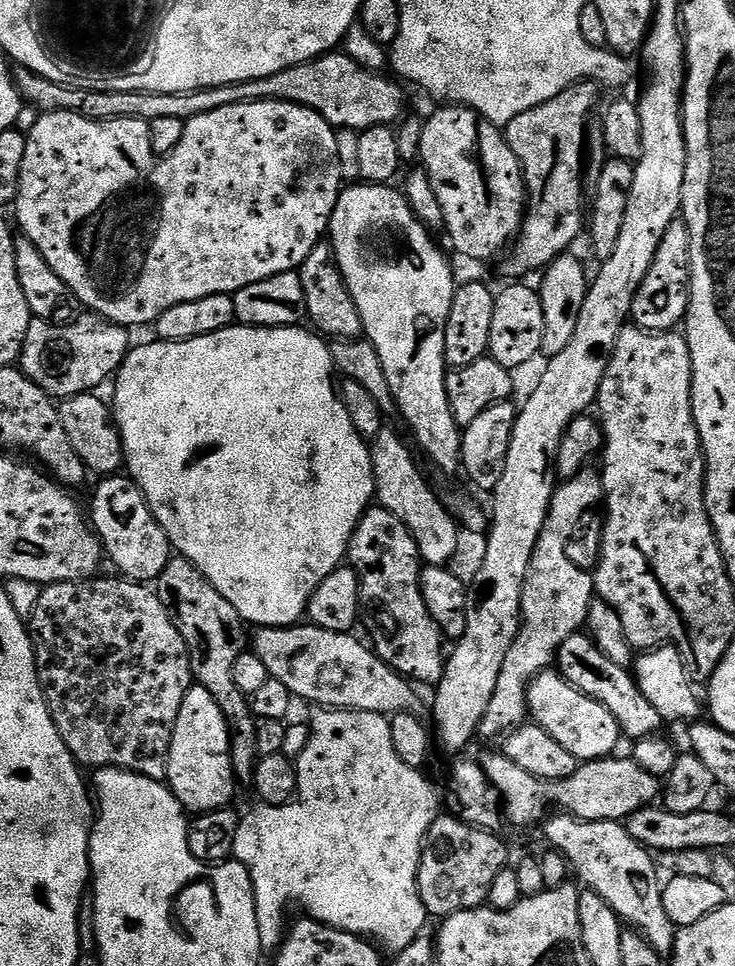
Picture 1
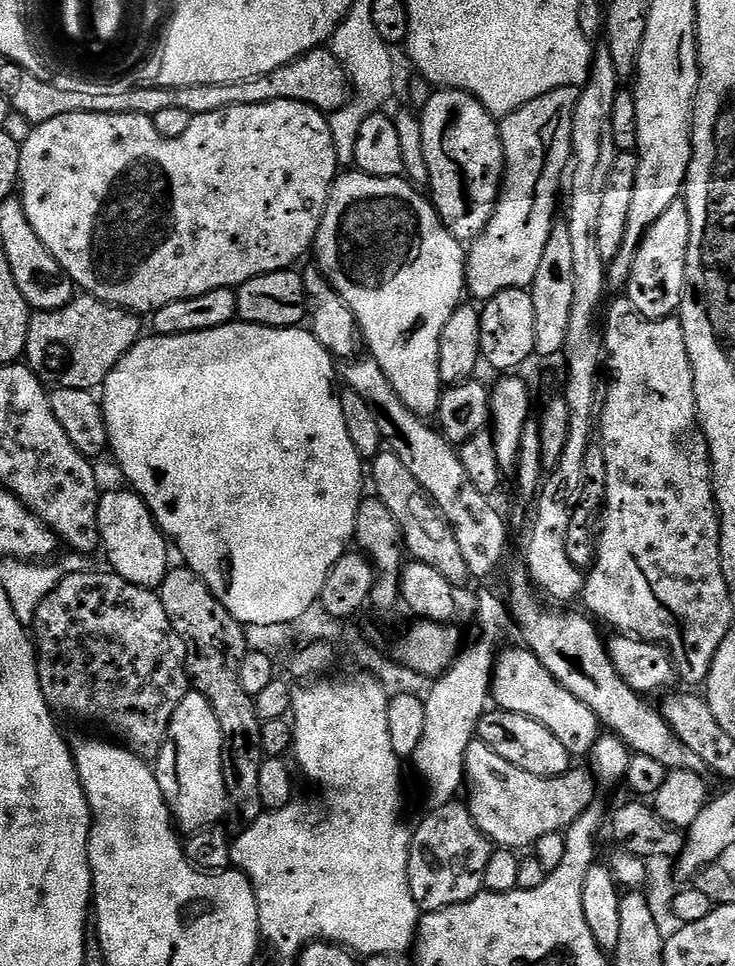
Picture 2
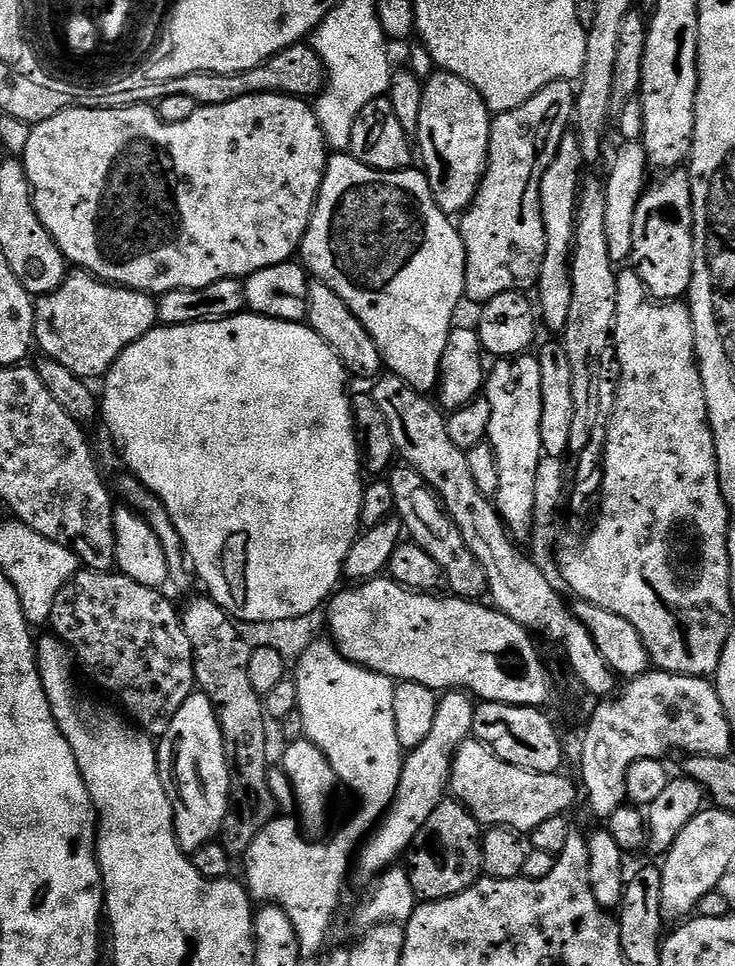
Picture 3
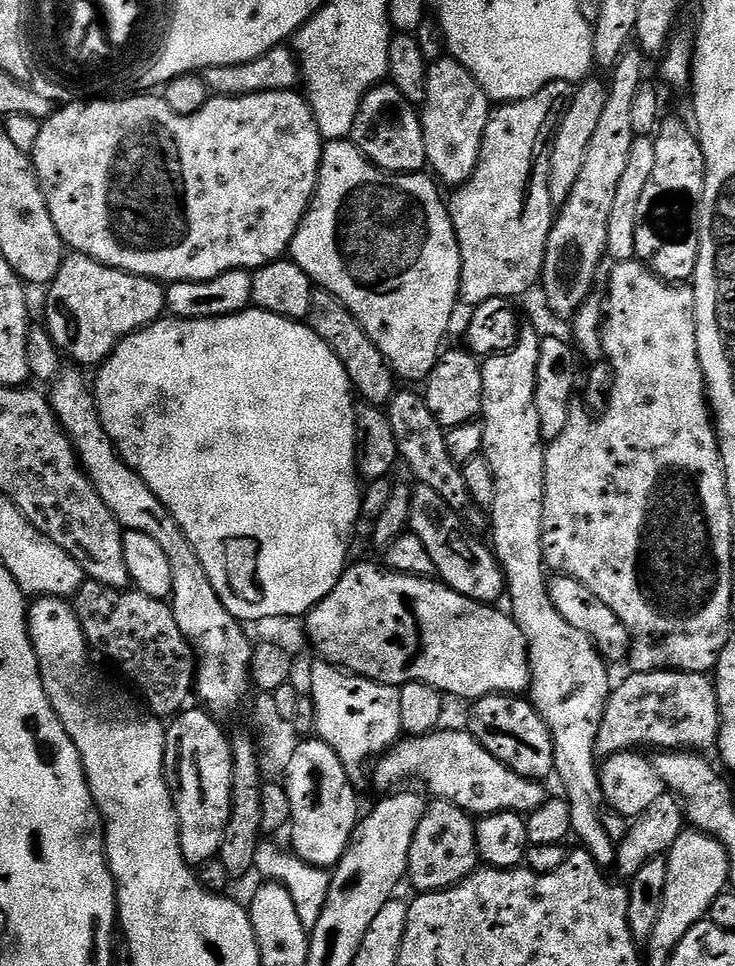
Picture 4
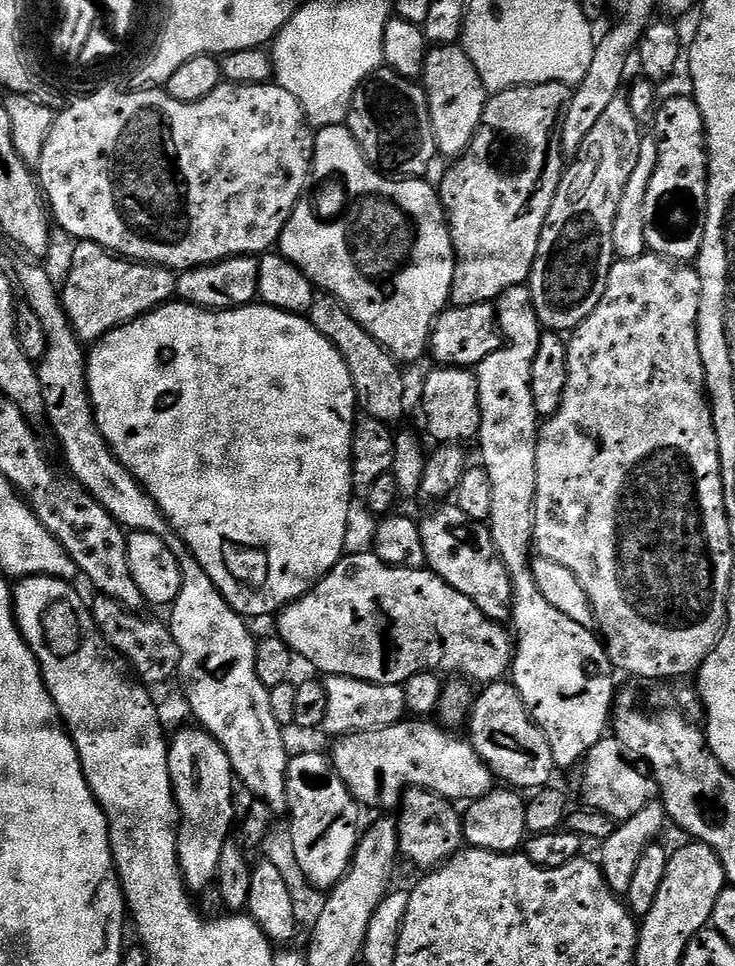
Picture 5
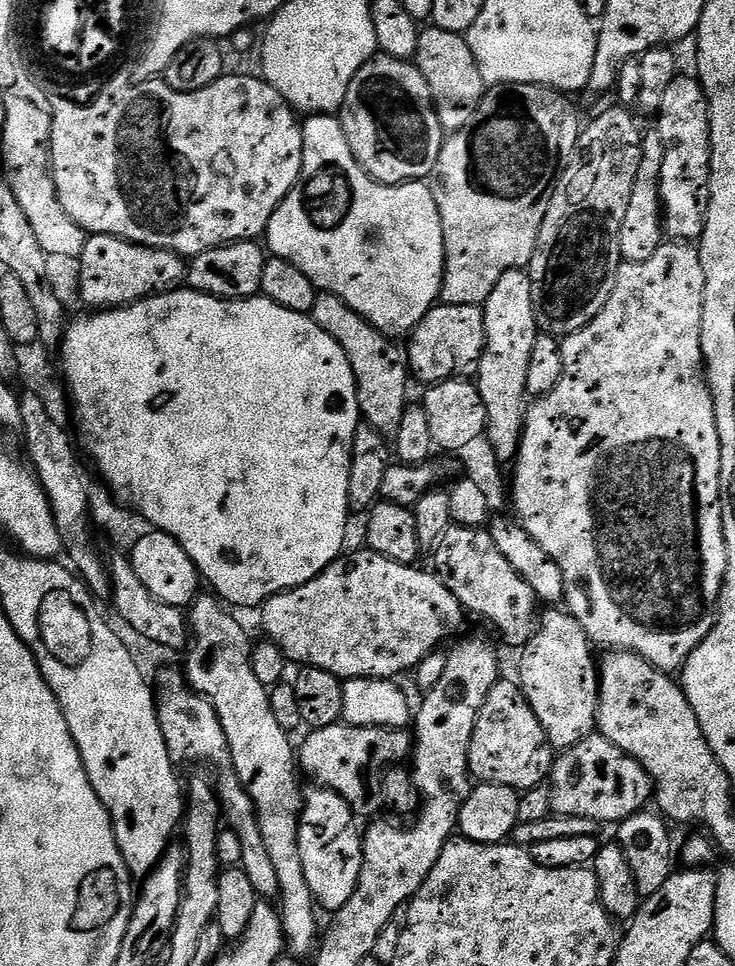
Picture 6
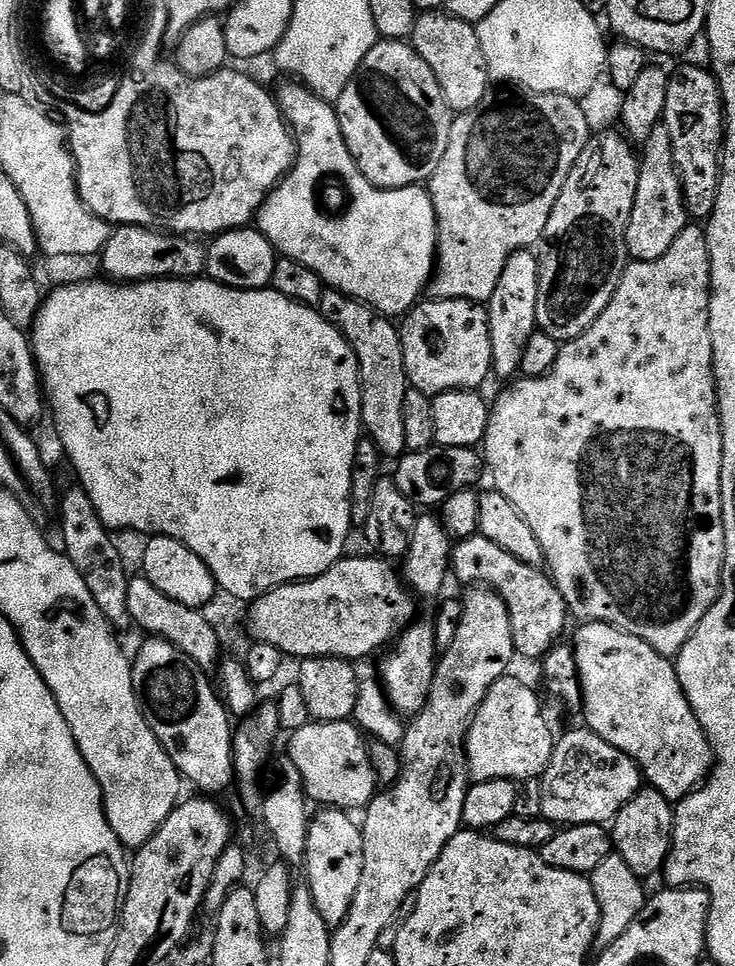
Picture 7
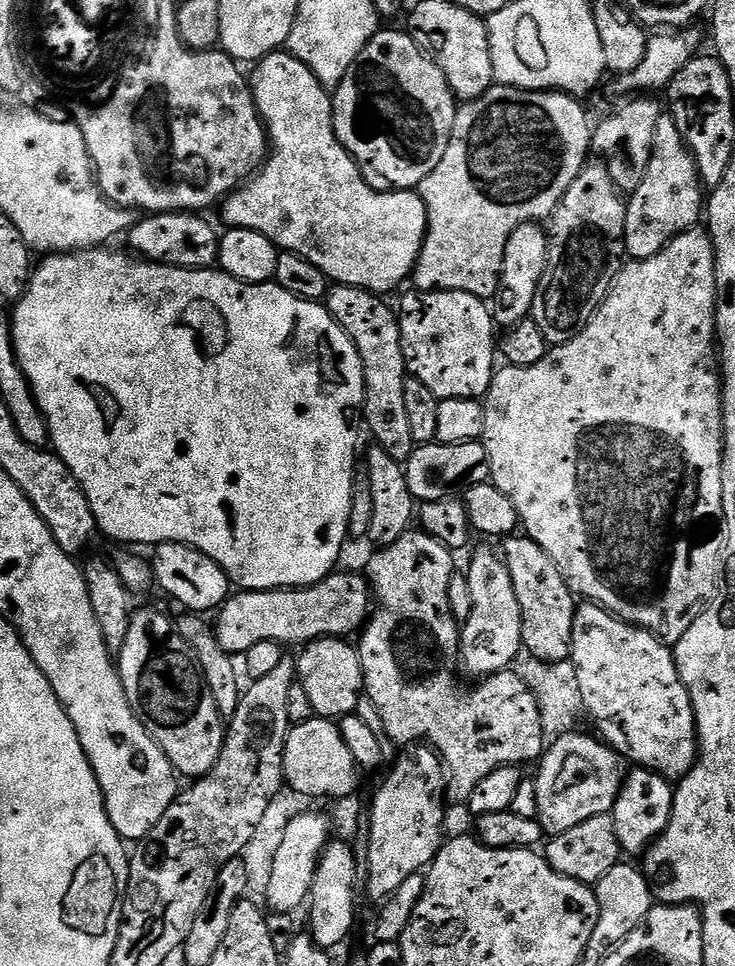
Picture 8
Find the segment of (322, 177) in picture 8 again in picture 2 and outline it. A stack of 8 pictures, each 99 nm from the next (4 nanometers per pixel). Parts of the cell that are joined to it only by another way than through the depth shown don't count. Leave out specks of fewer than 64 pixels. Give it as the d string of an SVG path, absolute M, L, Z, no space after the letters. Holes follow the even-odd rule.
M359 170L337 175L314 245L315 263L338 294L354 310L371 359L386 370L390 386L414 414L432 418L440 411L440 339L450 314L466 296L466 248L440 221L431 199L411 180L378 178Z

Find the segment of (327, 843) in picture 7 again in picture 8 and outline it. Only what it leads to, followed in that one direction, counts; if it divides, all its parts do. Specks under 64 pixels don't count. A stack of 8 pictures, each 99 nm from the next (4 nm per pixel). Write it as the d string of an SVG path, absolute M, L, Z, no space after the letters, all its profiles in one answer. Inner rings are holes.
M332 840L325 848L316 866L315 878L309 892L309 935L320 948L333 950L340 945L354 926L354 888L356 864L353 847L343 840Z

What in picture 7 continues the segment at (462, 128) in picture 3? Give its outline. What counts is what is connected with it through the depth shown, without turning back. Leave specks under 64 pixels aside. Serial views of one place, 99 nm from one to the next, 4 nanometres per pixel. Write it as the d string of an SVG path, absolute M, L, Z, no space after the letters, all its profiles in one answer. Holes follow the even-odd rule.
M443 10L426 12L417 15L410 43L412 49L422 58L422 62L426 62L430 70L434 70L442 86L442 94L453 113L469 112L488 95L490 91L488 67L473 25L459 20L457 16L450 16Z

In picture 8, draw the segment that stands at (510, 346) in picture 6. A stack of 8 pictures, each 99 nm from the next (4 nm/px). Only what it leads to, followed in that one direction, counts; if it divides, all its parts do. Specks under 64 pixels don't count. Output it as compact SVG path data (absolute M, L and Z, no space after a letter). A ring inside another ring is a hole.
M539 223L523 224L510 234L506 254L502 258L501 287L490 300L492 319L501 329L513 328L518 322L529 319L534 306L534 294L542 282L548 261L548 234Z

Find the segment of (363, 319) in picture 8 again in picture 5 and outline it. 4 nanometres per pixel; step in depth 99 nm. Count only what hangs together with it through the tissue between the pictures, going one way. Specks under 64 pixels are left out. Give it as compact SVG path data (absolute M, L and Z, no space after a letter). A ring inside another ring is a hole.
M313 295L306 319L342 354L352 375L359 411L370 418L378 418L378 422L396 426L404 416L404 376L397 360L366 330L362 330L362 326L358 326L358 322L354 322L351 314L332 296Z

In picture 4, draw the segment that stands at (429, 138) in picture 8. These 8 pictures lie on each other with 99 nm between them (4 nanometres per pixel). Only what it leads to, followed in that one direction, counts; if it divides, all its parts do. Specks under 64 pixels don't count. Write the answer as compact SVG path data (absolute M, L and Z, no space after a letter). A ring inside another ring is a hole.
M381 82L361 98L350 137L360 153L389 174L420 174L426 168L426 142L420 113L391 82Z

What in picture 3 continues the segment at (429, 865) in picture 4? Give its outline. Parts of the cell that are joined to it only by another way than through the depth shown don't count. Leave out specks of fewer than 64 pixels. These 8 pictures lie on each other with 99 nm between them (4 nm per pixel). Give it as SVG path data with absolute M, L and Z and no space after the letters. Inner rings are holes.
M445 798L426 818L426 826L418 834L414 847L407 853L406 871L421 901L445 900L473 888L484 871L484 842L482 826L469 814L464 805Z

